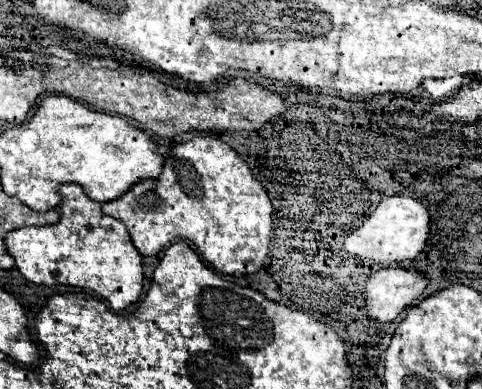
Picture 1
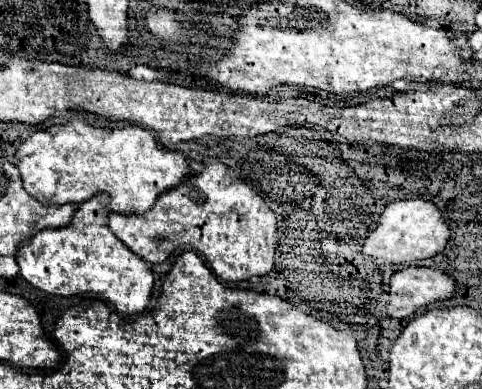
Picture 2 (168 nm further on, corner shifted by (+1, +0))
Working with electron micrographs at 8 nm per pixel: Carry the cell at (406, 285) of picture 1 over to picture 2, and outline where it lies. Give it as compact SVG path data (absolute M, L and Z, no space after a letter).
M405 267L391 277L391 301L387 313L403 319L419 309L455 297L455 281L437 269Z

